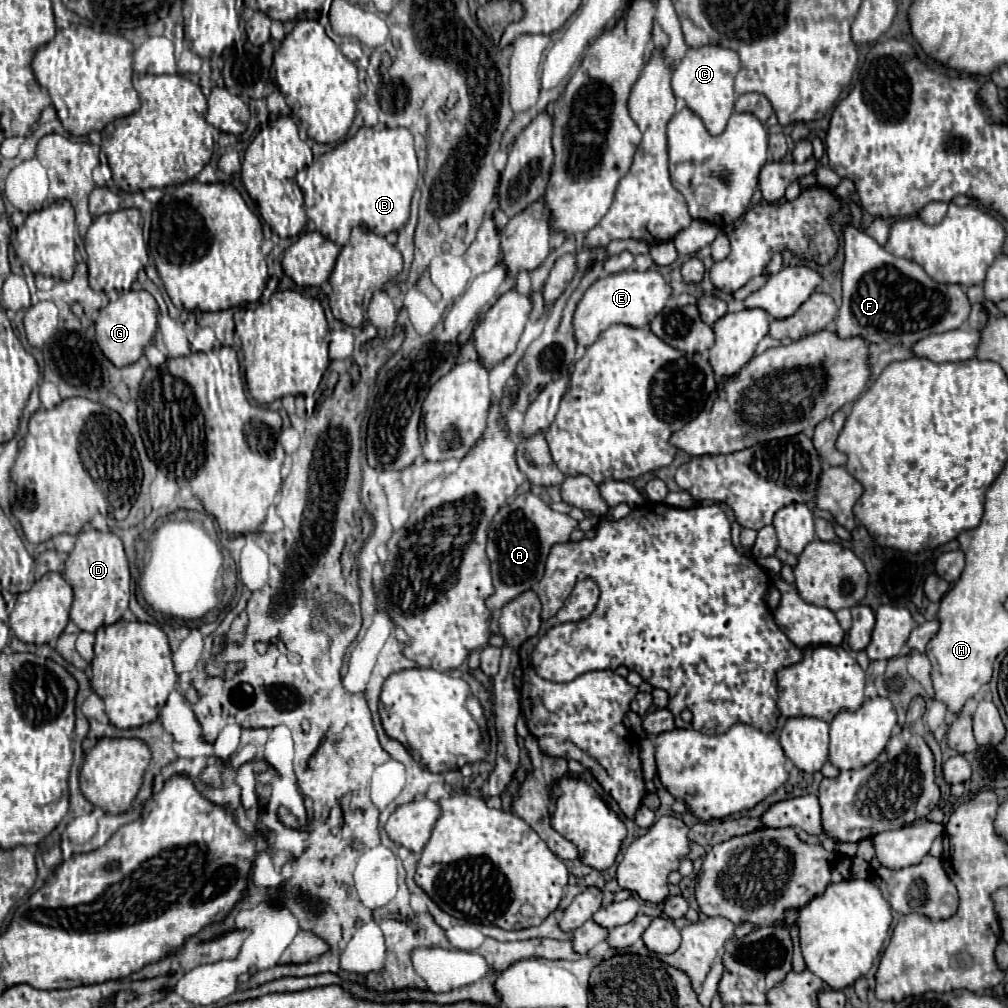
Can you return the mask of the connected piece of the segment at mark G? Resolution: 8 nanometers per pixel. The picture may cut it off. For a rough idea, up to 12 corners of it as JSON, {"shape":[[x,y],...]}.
{"shape":[[131,290],[99,310],[96,342],[119,368],[157,330],[157,302]]}

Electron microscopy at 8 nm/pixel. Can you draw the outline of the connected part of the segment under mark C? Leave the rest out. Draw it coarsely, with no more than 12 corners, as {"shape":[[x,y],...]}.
{"shape":[[689,48],[673,92],[709,126],[733,114],[737,52]]}

